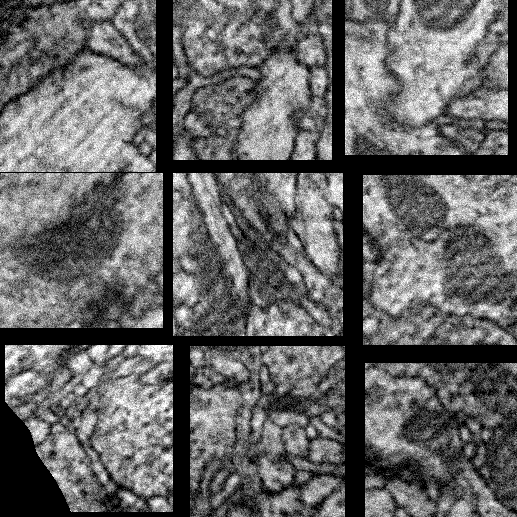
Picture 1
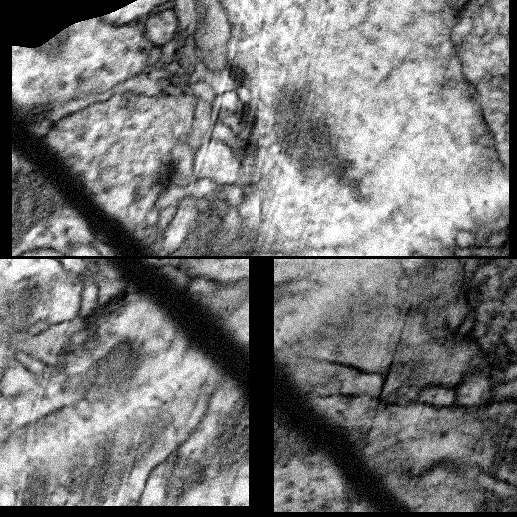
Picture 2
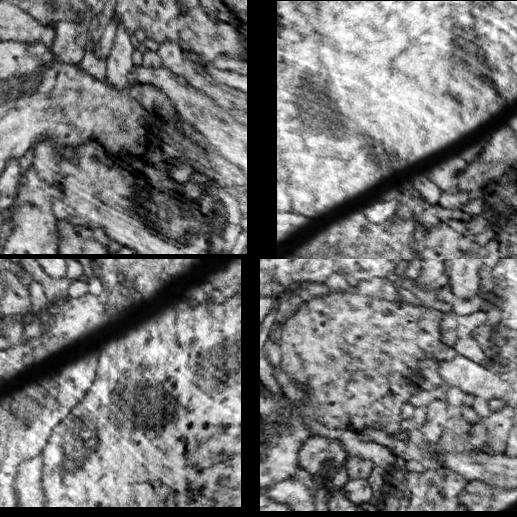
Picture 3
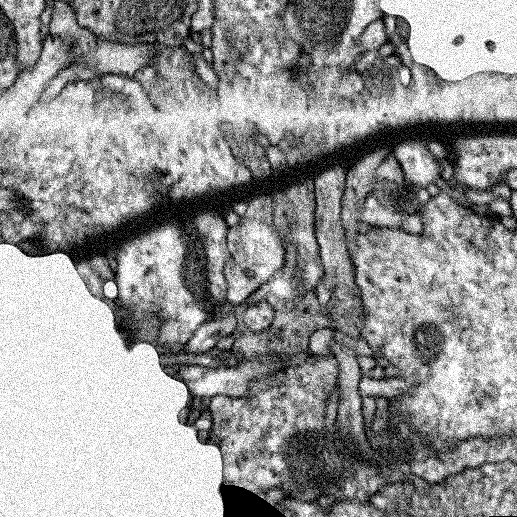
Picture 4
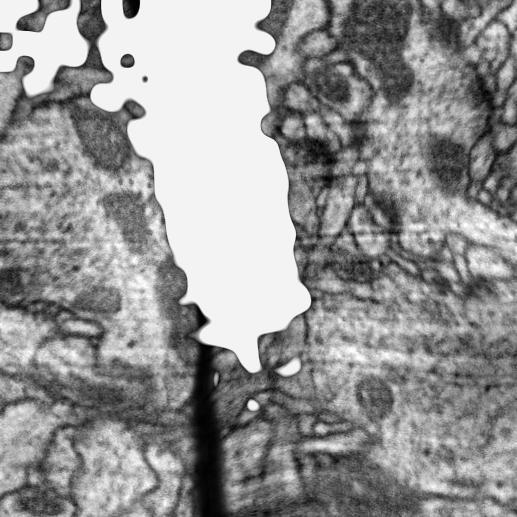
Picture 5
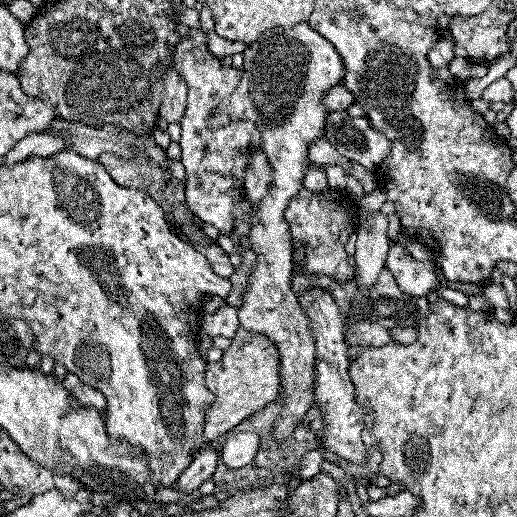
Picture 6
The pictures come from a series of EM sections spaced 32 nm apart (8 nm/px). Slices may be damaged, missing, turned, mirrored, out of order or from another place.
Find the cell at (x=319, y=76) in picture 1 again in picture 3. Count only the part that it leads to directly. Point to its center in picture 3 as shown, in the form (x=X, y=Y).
(x=91, y=63)

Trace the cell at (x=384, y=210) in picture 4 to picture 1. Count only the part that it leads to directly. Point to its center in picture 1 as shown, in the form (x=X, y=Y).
(x=184, y=289)

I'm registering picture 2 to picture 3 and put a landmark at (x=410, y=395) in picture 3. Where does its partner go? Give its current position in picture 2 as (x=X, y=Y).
(x=159, y=196)

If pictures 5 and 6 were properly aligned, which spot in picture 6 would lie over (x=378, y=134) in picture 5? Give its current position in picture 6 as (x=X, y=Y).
(x=402, y=177)

